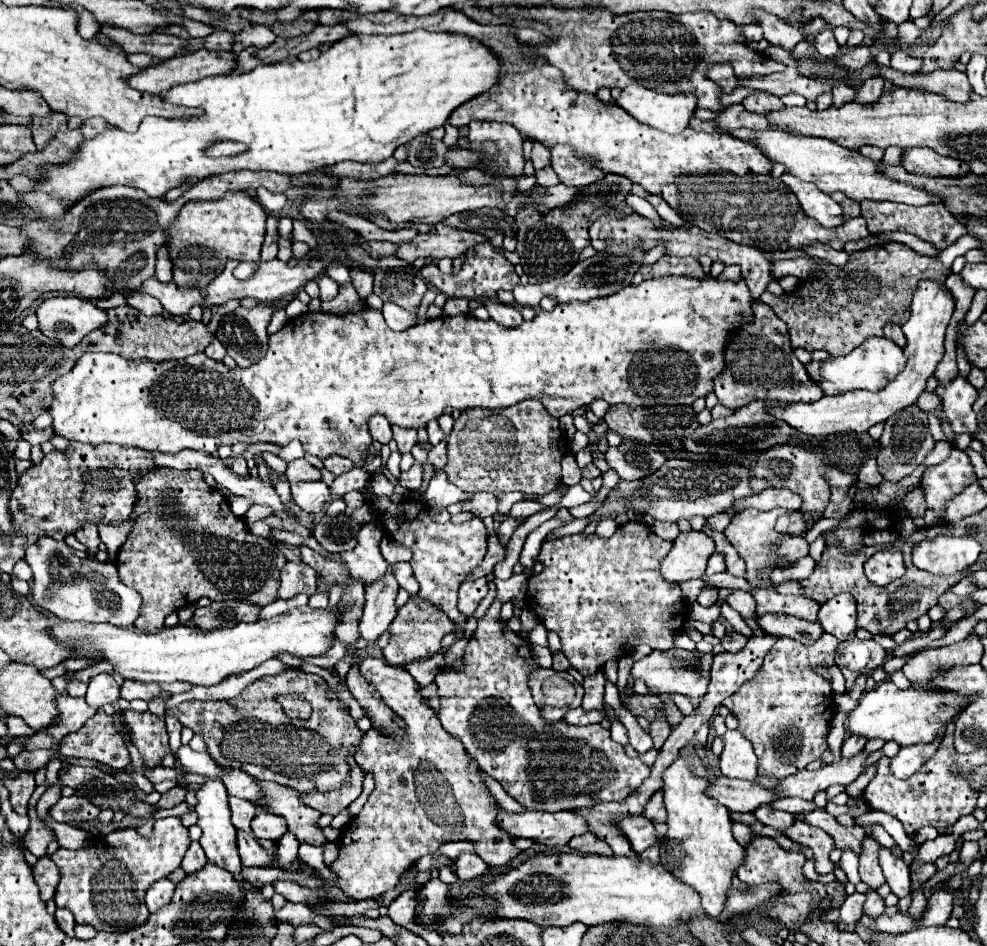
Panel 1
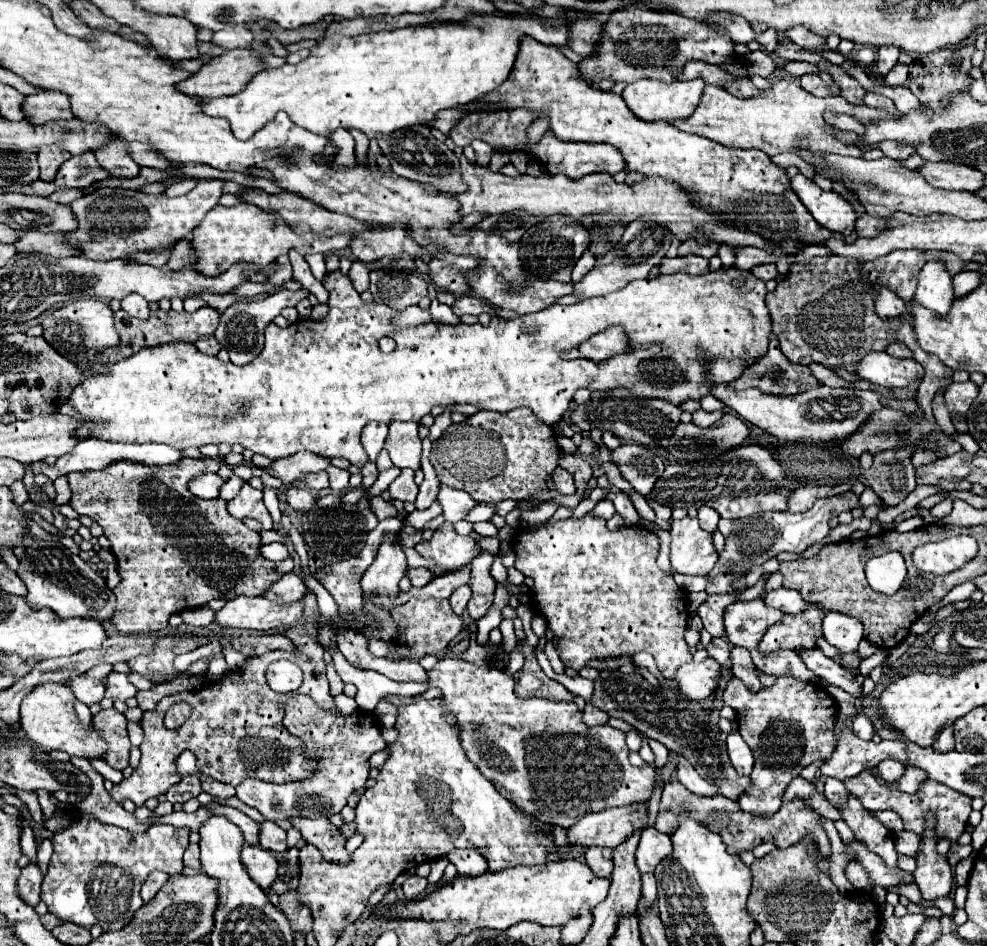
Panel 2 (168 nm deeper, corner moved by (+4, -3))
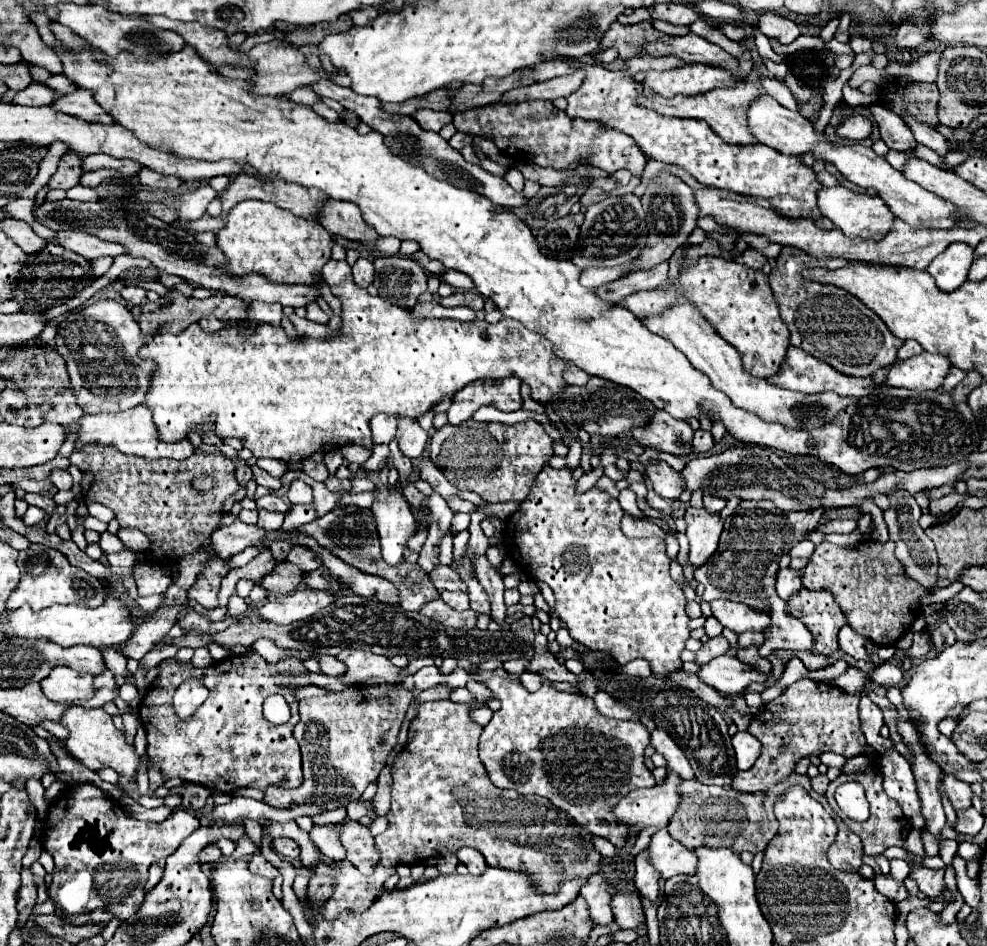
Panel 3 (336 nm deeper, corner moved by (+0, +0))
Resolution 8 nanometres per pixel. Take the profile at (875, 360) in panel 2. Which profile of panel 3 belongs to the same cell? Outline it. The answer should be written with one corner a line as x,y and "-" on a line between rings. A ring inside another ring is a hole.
922,351
920,355
896,361
886,369
888,369
886,383
890,387
926,391
926,389
938,389
942,385
950,369
950,361
944,355

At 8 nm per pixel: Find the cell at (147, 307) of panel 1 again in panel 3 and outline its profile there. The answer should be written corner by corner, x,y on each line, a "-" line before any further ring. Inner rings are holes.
126,285
122,287
120,295
130,303
130,305
144,305
148,301
146,291
142,287
134,287
134,285

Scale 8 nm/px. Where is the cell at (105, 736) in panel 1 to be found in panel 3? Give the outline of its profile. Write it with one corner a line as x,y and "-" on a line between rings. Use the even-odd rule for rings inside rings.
124,713
124,715
122,715
122,723
124,723
124,735
126,735
128,745
134,745
134,735
136,735
136,727
138,727
136,715

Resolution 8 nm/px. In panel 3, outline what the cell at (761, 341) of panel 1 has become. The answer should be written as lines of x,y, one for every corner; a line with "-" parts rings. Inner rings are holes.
788,347
786,359
780,365
780,371
772,377
768,377
770,383
782,387
782,389
790,389
790,391
800,391
800,393
822,393
822,391
836,391
840,395
850,395
850,397
864,397
868,395
876,383
866,377
866,379
854,379
854,377
844,377
842,373
836,373
836,369
832,369
830,365
822,365
820,361
816,361
812,355
804,353
802,349
796,347

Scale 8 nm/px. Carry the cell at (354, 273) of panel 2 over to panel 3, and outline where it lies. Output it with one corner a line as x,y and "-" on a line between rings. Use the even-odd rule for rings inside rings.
360,257
354,265
352,265
352,273
354,273
354,281
358,287
368,287
374,281
374,265
370,259

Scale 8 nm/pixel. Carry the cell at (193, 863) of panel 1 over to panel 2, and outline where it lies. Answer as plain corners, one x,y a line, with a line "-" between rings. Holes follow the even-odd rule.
190,844
184,852
184,866
200,870
200,848
198,844

